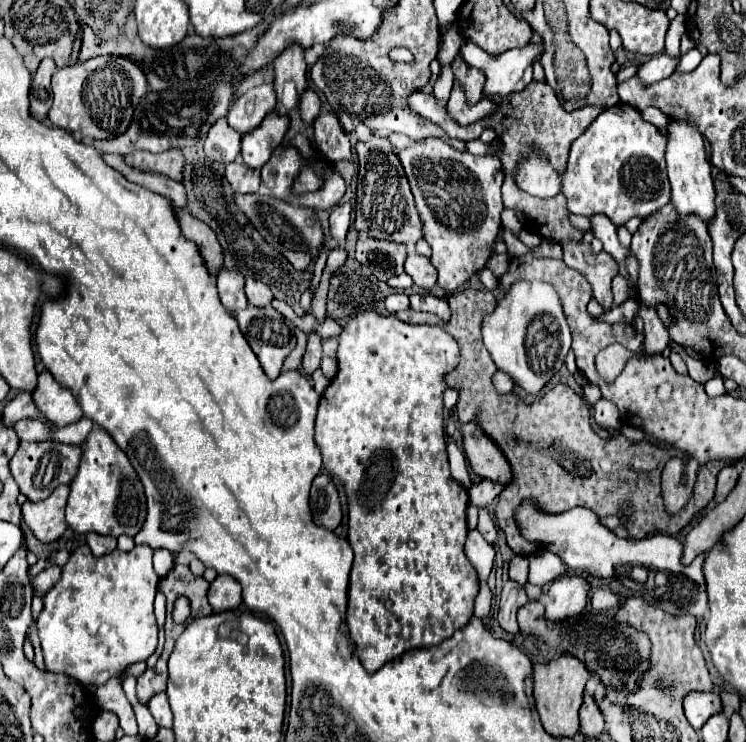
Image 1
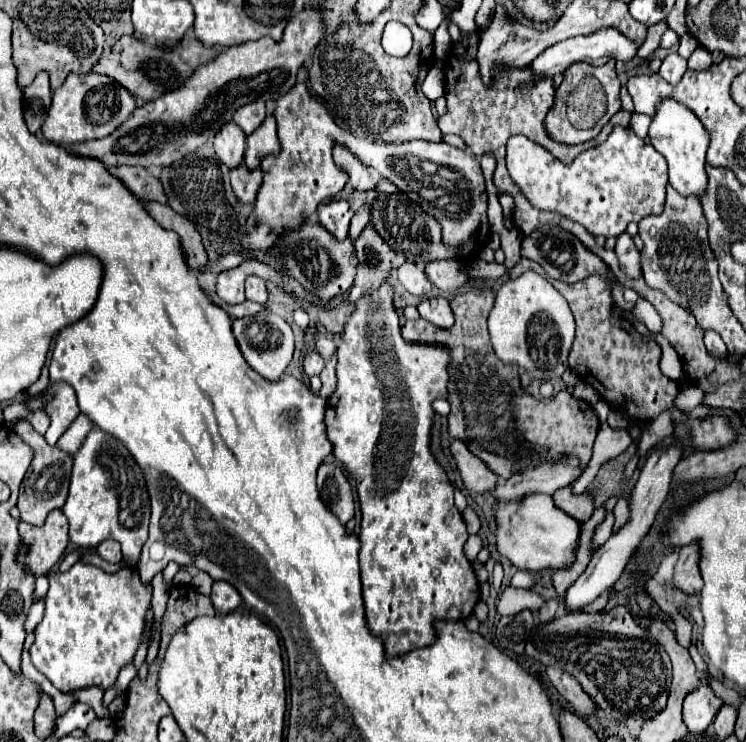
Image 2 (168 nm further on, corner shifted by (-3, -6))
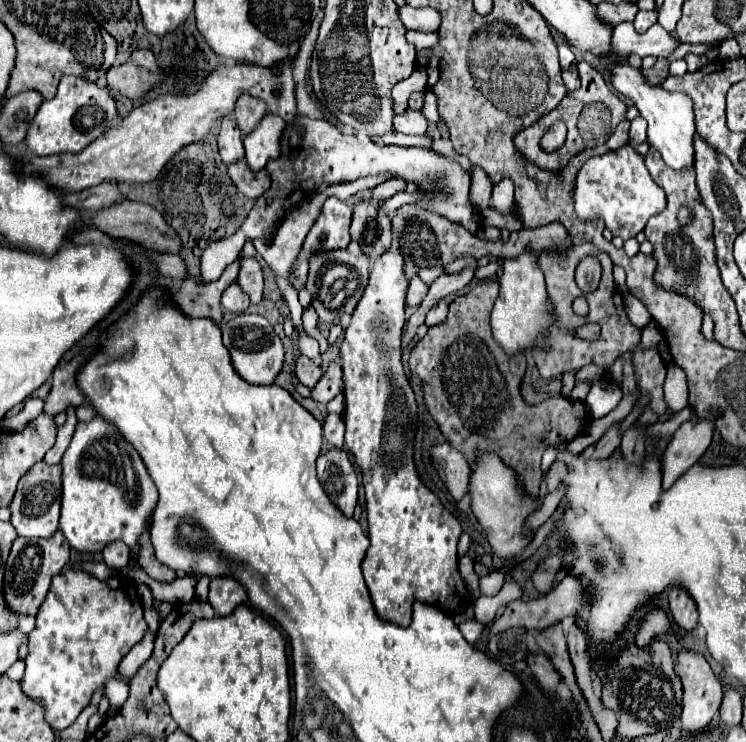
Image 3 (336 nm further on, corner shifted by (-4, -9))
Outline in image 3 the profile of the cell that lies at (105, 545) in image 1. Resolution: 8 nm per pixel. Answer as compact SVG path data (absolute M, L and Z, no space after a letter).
M116 540L116 542L110 542L110 544L104 546L102 556L104 556L104 562L110 568L120 570L120 568L124 568L130 562L130 548L124 542Z

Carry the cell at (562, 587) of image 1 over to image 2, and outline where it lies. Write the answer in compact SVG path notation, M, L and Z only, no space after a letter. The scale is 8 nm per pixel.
M673 443L673 445L663 445L659 449L655 449L649 459L645 461L641 475L633 487L633 491L629 493L629 519L625 521L625 525L621 529L617 529L615 533L611 533L611 537L607 539L607 543L603 547L599 547L599 551L595 551L595 555L591 557L587 569L579 575L579 579L565 591L561 605L565 607L565 611L583 611L585 605L591 605L599 595L603 595L605 591L609 591L615 581L621 577L625 565L629 563L631 555L637 551L639 543L643 541L643 537L647 535L647 531L651 529L655 515L659 511L659 507L663 505L669 487L671 487L671 471L677 465L681 457L681 445Z

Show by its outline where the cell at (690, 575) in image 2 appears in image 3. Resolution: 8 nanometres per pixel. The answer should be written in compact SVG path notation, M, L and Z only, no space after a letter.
M672 588L668 592L668 600L674 624L684 630L694 630L698 626L698 610L694 600L690 600L690 596L680 588Z

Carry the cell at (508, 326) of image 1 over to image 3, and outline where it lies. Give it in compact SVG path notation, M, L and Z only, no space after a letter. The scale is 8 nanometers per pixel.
M524 252L516 258L502 262L500 294L492 310L492 332L496 342L506 350L506 354L516 354L536 344L536 338L552 324L552 314L548 312L544 274L538 268L538 258L532 252Z

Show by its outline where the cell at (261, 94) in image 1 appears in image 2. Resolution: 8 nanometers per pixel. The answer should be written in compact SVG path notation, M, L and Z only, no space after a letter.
M253 101L253 103L249 103L249 105L239 107L239 109L233 113L233 121L243 129L245 135L251 135L251 133L263 123L265 117L267 117L265 101Z

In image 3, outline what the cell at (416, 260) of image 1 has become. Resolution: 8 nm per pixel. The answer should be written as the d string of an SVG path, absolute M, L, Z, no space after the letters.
M414 276L410 280L410 288L408 288L408 296L406 296L406 306L420 306L420 302L424 300L424 296L428 294L428 286Z

